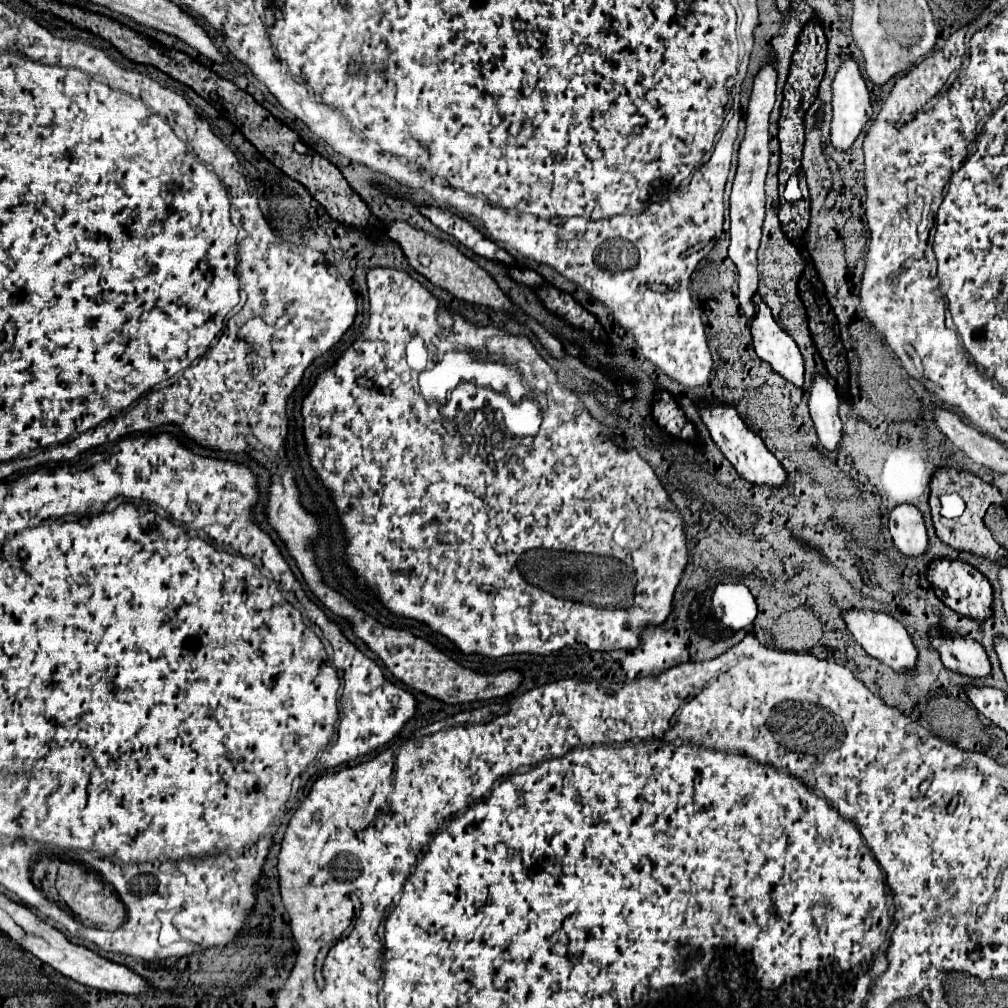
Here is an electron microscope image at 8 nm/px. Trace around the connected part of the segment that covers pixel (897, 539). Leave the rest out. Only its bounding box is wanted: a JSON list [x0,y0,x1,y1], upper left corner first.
[888,504,930,558]

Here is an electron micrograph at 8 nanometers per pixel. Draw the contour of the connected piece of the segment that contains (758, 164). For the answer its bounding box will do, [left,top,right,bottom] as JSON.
[730,58,776,320]

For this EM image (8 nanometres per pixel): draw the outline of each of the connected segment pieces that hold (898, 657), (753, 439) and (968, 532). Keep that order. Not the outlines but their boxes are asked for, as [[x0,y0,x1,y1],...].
[[842,610,918,672],[698,402,788,488],[930,468,1006,560]]

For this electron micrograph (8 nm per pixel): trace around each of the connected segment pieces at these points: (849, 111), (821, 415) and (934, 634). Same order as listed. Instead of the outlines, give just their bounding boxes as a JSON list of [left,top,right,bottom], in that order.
[[832,60,872,152],[810,376,842,452],[930,630,992,678]]

